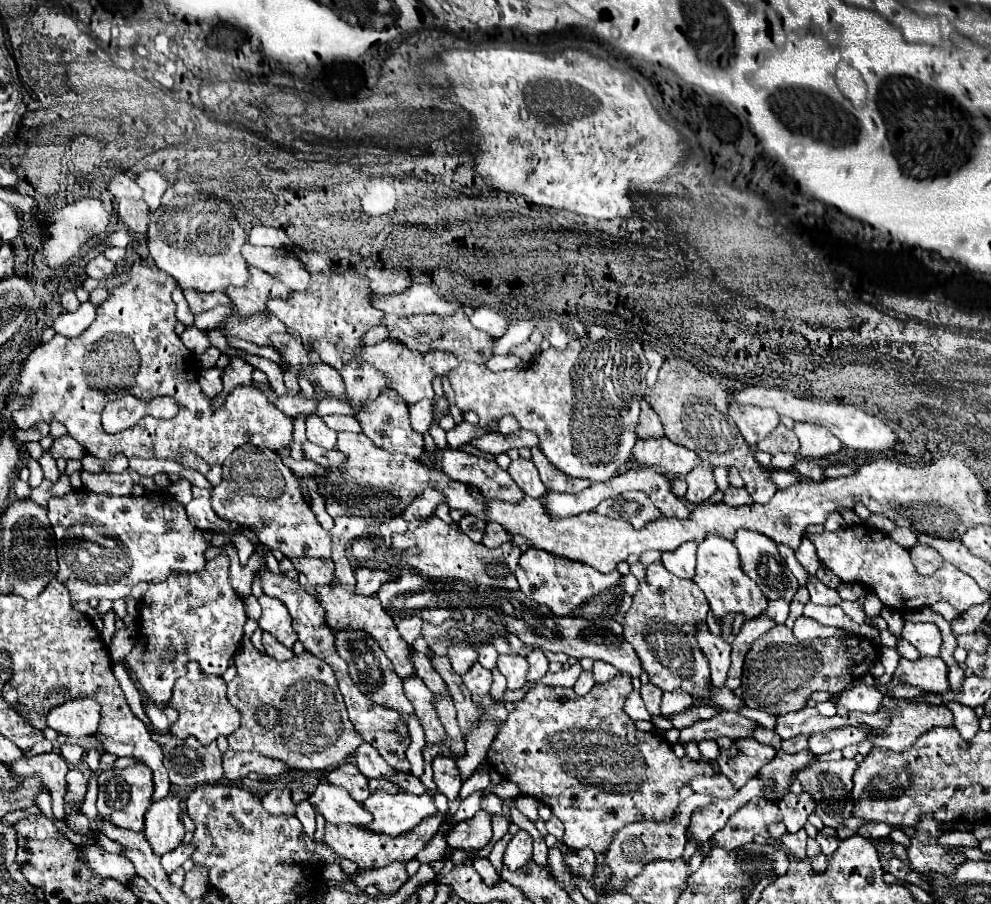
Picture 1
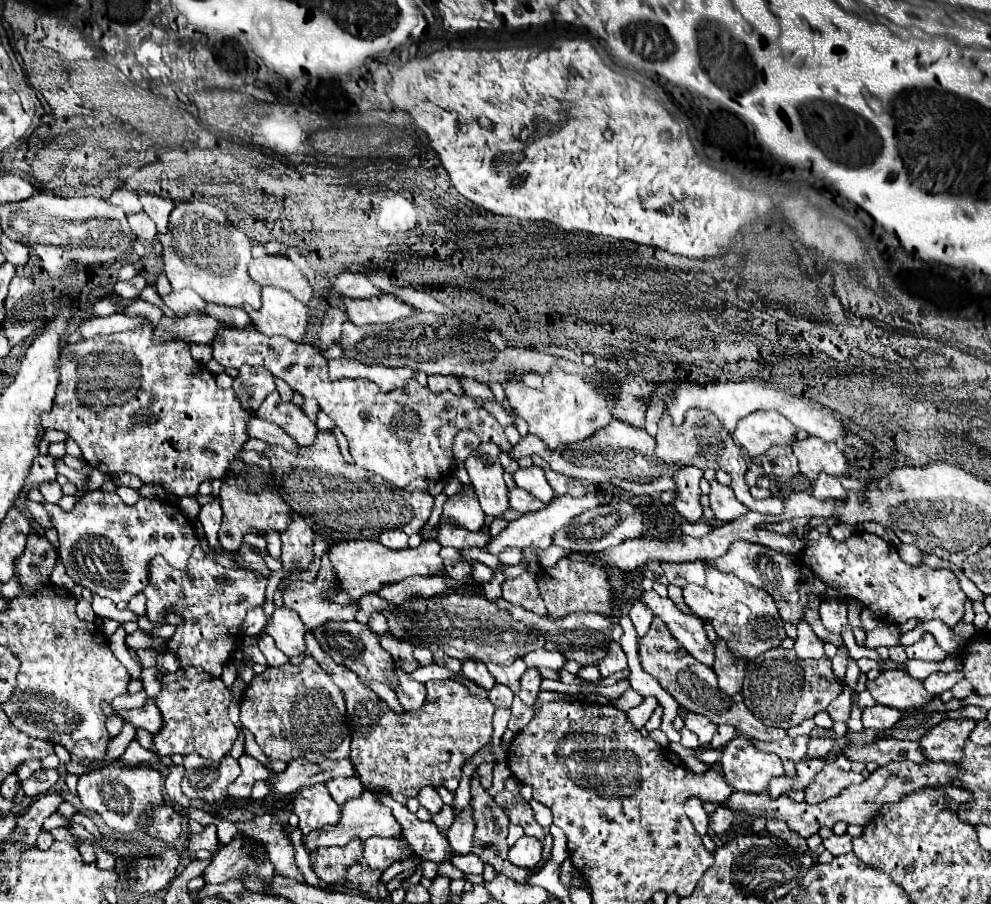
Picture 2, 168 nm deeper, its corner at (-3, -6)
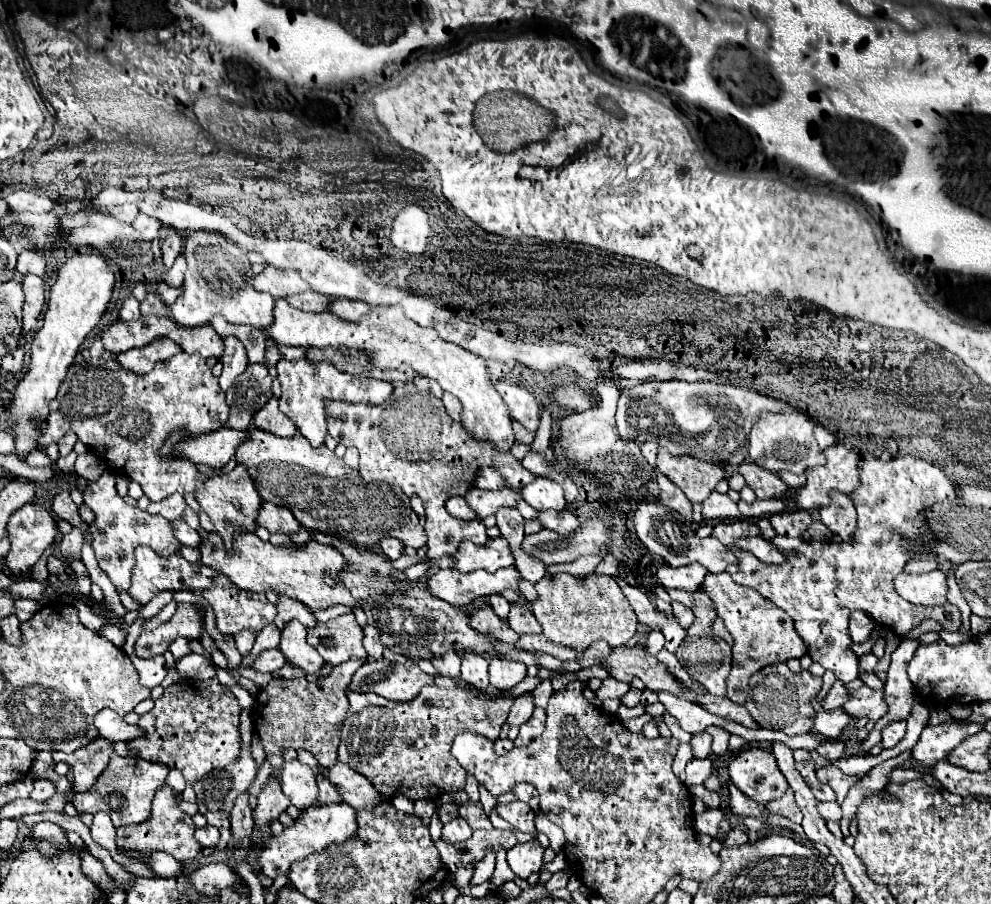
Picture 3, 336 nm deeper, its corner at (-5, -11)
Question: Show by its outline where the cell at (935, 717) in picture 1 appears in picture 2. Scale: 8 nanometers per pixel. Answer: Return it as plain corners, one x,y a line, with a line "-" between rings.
946,717
936,727
928,729
920,739
918,745
922,747
922,755
930,761
958,761
962,757
964,741
968,733
974,729
972,719
950,719

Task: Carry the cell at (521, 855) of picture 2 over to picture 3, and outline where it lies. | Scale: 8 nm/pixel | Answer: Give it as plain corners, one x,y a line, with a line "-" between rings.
530,840
524,844
516,844
508,850
508,864
518,878
528,878
532,872
540,872
542,868
544,848
538,840

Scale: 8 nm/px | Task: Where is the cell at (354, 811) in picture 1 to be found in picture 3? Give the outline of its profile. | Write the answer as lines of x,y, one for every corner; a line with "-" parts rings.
298,760
284,762
284,766
274,772
274,778
278,780
282,792
290,798
290,802
296,808
306,810
312,804
316,804
318,786
316,786
316,776
310,766
300,764

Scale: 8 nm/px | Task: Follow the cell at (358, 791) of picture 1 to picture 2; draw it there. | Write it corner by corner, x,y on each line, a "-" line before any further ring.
354,775
354,777
346,777
346,779
330,779
326,783
330,795
334,797
334,801
338,801
340,805
344,805
350,799
356,799
358,795
364,793
362,781

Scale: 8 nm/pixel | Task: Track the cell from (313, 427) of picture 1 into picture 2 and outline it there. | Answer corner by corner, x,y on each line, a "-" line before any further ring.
278,391
270,393
256,413
260,419
280,425
302,447
314,443
314,439
320,431
318,425
314,421
310,421
310,417
300,407
294,407
294,403
280,401

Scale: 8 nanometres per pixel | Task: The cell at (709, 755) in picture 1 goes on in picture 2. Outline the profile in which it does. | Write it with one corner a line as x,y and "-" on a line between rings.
720,725
718,727
718,731
716,731
716,735
712,737
712,749
722,749
732,737
736,735
736,729
734,727
730,727
730,725

